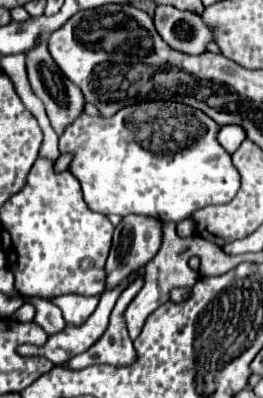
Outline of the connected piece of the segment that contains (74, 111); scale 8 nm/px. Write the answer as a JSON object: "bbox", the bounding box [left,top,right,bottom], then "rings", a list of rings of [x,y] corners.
{"bbox":[25,45,85,135],"rings":[[[37,45],[37,47],[33,47],[25,57],[27,57],[25,61],[27,61],[27,75],[29,75],[31,89],[33,89],[33,93],[43,101],[55,133],[61,135],[61,133],[65,131],[65,127],[67,127],[75,117],[81,115],[83,103],[85,103],[83,93],[77,89],[77,85],[73,85],[73,83],[61,73],[61,69],[59,69],[57,65],[53,65],[53,59],[51,59],[51,55],[49,55],[49,51],[47,51],[47,45]]]}

